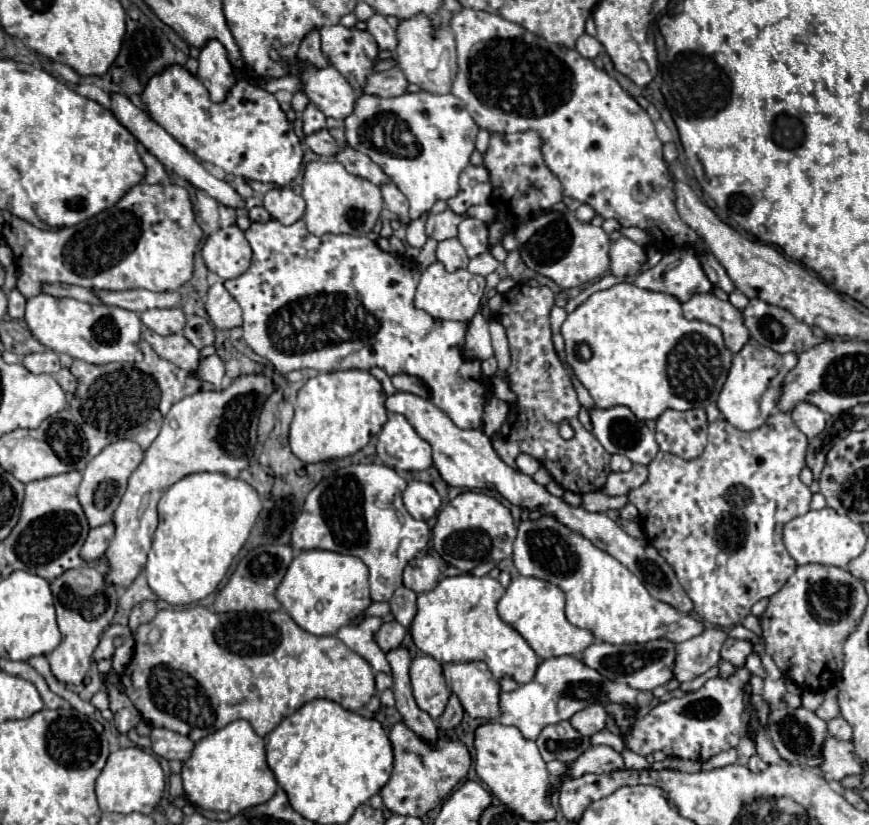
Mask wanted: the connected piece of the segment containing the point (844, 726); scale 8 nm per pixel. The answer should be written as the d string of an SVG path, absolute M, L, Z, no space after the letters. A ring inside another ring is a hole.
M833 718L829 724L827 724L827 730L833 738L841 740L841 742L847 742L851 740L851 726L843 720L843 718Z

